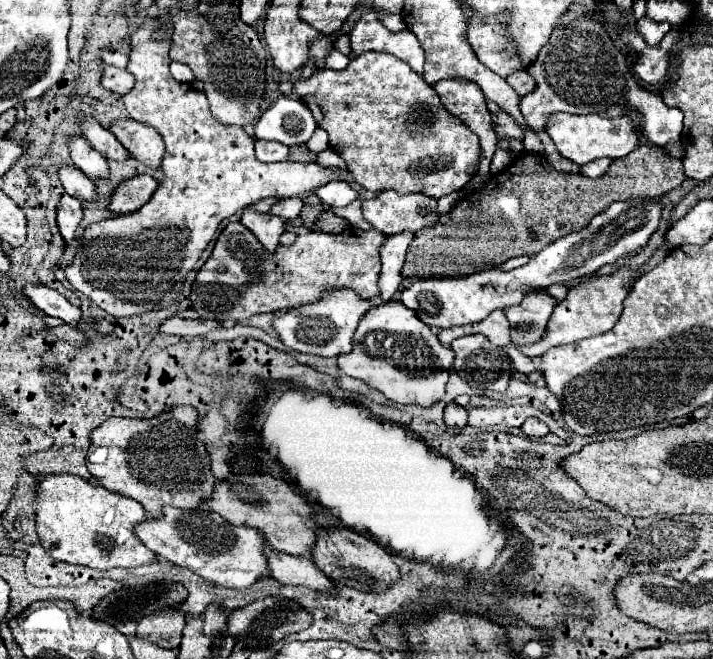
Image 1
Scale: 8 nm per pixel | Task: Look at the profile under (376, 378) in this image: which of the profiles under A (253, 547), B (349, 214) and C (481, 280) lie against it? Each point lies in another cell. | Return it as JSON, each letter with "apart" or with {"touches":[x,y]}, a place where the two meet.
{"A":"apart","B":"apart","C":{"touches":[415,313]}}

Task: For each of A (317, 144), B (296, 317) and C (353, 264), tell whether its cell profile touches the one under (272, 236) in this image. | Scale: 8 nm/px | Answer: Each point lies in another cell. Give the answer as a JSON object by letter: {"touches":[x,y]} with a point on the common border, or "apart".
{"A":"apart","B":"apart","C":{"touches":[258,239]}}

